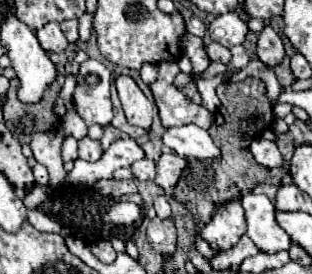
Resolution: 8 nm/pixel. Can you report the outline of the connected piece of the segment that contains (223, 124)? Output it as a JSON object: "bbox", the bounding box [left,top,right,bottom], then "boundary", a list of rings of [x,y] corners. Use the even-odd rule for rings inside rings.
{"bbox":[172,77,294,227],"boundary":[[[247,77],[244,81],[233,84],[231,87],[222,87],[220,85],[216,90],[220,100],[220,109],[214,113],[214,123],[210,127],[210,135],[214,137],[214,141],[218,143],[218,147],[222,149],[222,157],[220,159],[206,159],[206,161],[198,161],[192,159],[188,163],[188,171],[180,177],[180,181],[174,187],[172,197],[178,203],[184,203],[188,213],[194,217],[198,227],[204,227],[214,211],[224,205],[226,201],[234,201],[244,197],[246,193],[250,193],[256,185],[260,183],[270,183],[270,185],[290,185],[292,177],[288,171],[288,161],[292,159],[294,153],[294,137],[292,133],[286,135],[278,135],[278,149],[282,151],[284,159],[286,159],[286,167],[282,169],[268,169],[262,167],[254,161],[252,153],[250,153],[250,141],[254,137],[260,137],[260,133],[272,125],[272,105],[266,97],[266,87],[260,79]],[[240,133],[248,133],[248,139],[240,139]]]}

